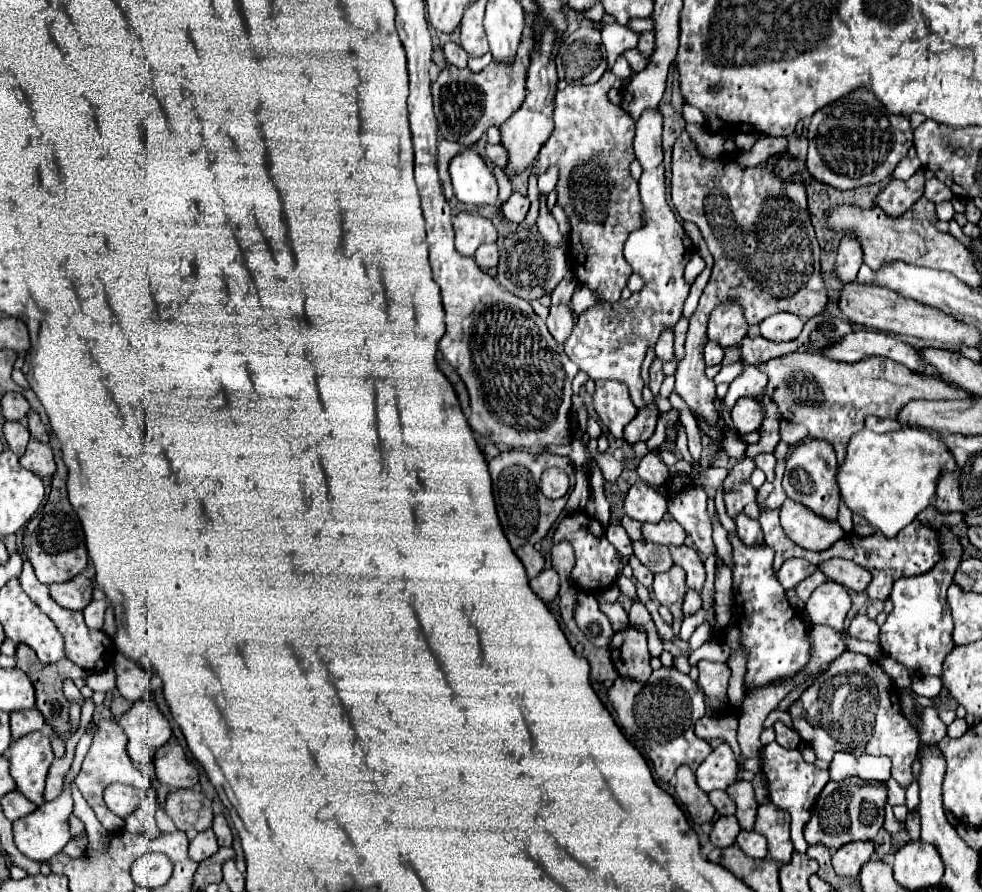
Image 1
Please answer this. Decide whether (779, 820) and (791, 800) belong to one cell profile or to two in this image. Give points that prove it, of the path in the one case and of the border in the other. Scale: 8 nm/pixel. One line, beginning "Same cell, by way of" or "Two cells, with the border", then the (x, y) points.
Two cells, with the border (769, 801), (778, 806), (778, 808), (781, 808), (782, 810), (785, 810), (786, 812), (790, 813), (791, 839), (795, 851)

